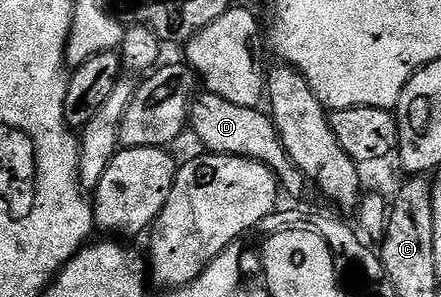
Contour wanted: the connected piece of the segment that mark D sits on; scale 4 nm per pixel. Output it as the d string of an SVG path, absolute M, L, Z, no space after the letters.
M203 92L191 103L189 126L192 131L195 129L196 136L203 141L204 151L257 160L275 173L286 197L288 194L291 198L299 198L309 190L308 180L289 156L285 144L281 144L281 136L270 113L263 111L262 114L261 111L254 106L229 104L229 100L221 100L221 96Z

